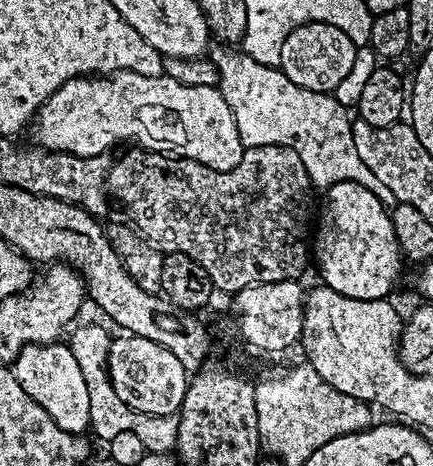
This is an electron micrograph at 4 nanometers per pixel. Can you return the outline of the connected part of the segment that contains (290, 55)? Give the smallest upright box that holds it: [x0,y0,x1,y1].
[278,22,354,94]

